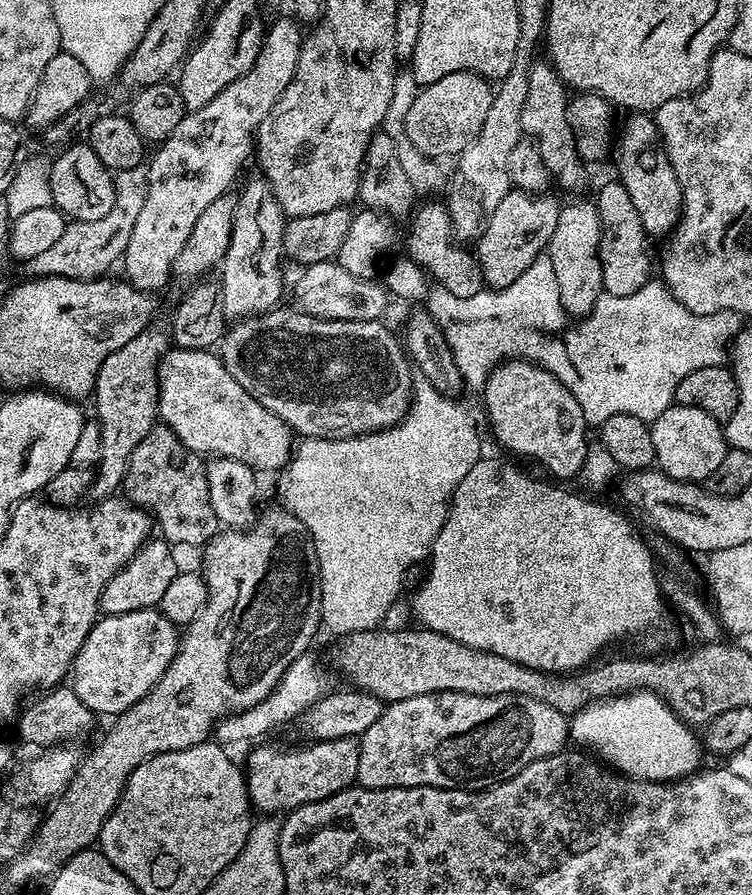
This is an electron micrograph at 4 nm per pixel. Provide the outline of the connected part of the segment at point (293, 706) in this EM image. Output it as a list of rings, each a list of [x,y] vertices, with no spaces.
[[[305,654],[300,656],[296,661],[291,664],[286,670],[286,674],[278,682],[278,686],[271,694],[268,695],[262,702],[258,702],[258,706],[248,708],[245,712],[238,712],[234,716],[228,716],[224,720],[221,720],[214,729],[214,736],[221,745],[229,746],[228,744],[240,744],[243,740],[256,740],[252,742],[260,742],[265,739],[264,736],[267,732],[272,732],[275,728],[280,727],[286,723],[287,720],[303,717],[304,711],[309,708],[316,700],[319,700],[321,696],[325,695],[326,688],[324,688],[324,672],[320,669],[318,661],[312,657],[312,654]]]

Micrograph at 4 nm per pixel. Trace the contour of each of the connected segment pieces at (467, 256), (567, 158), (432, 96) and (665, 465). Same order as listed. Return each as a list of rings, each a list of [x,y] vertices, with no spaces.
[[[443,203],[422,204],[415,209],[411,217],[413,218],[411,259],[423,264],[433,281],[441,280],[445,290],[448,291],[447,295],[451,298],[470,298],[474,294],[485,291],[486,285],[484,272],[480,269],[480,257],[475,251],[467,252],[464,249],[467,247],[458,242],[452,230],[452,219],[447,207]]]
[[[533,63],[528,70],[528,89],[526,90],[526,106],[522,110],[522,130],[524,136],[536,141],[542,158],[546,162],[549,173],[560,179],[564,188],[576,188],[584,180],[585,161],[581,160],[576,149],[574,134],[570,130],[570,122],[566,118],[569,93],[551,63]]]
[[[479,72],[446,74],[446,78],[421,87],[418,98],[414,98],[414,106],[410,106],[410,114],[406,114],[406,134],[424,156],[459,157],[482,130],[493,95],[493,85]]]
[[[673,403],[671,408],[662,410],[662,414],[658,414],[658,418],[651,421],[650,427],[659,471],[675,480],[707,481],[708,476],[718,470],[730,447],[724,438],[721,421],[710,418],[706,410],[698,410],[694,406]]]

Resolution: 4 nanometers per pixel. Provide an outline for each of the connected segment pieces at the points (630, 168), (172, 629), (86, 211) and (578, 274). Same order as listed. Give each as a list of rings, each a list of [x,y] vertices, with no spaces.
[[[632,114],[624,124],[624,129],[619,129],[618,139],[614,144],[614,160],[616,156],[616,172],[618,182],[626,186],[626,194],[634,201],[634,206],[638,209],[638,214],[642,218],[642,226],[649,237],[664,236],[671,237],[675,227],[680,223],[680,214],[684,211],[684,199],[682,198],[682,186],[674,174],[674,166],[668,157],[668,151],[664,145],[664,139],[660,133],[655,119],[648,114]]]
[[[159,607],[130,610],[130,614],[101,615],[78,650],[70,687],[92,713],[115,718],[137,704],[170,666],[180,651],[181,633]]]
[[[73,142],[63,149],[64,152],[48,172],[48,185],[52,191],[52,204],[64,213],[69,221],[81,220],[94,222],[110,213],[116,200],[113,169],[108,168],[94,154],[94,150],[87,142]]]
[[[576,200],[573,204],[565,203],[558,214],[558,226],[554,230],[554,238],[547,246],[547,255],[550,257],[552,273],[558,282],[560,300],[564,303],[564,311],[569,317],[583,318],[591,312],[596,299],[604,292],[604,279],[600,265],[600,211],[595,203],[589,200]]]

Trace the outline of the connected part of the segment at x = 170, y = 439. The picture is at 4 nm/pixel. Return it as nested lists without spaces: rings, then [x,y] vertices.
[[[160,422],[152,429],[150,435],[138,442],[138,450],[130,458],[128,473],[124,475],[123,491],[127,499],[138,508],[143,508],[153,521],[161,528],[163,539],[173,546],[179,544],[207,545],[208,541],[218,532],[218,521],[214,514],[214,506],[210,500],[210,486],[208,485],[208,470],[200,453],[191,452],[180,441],[178,434],[170,430],[168,425]]]

